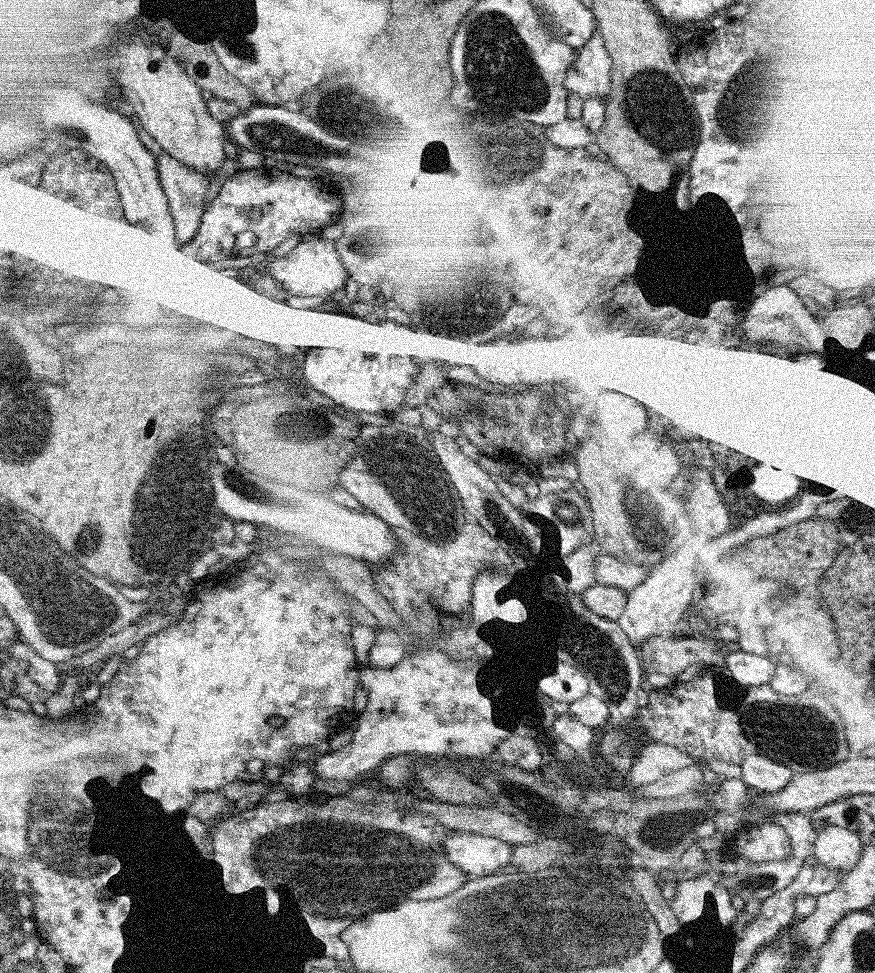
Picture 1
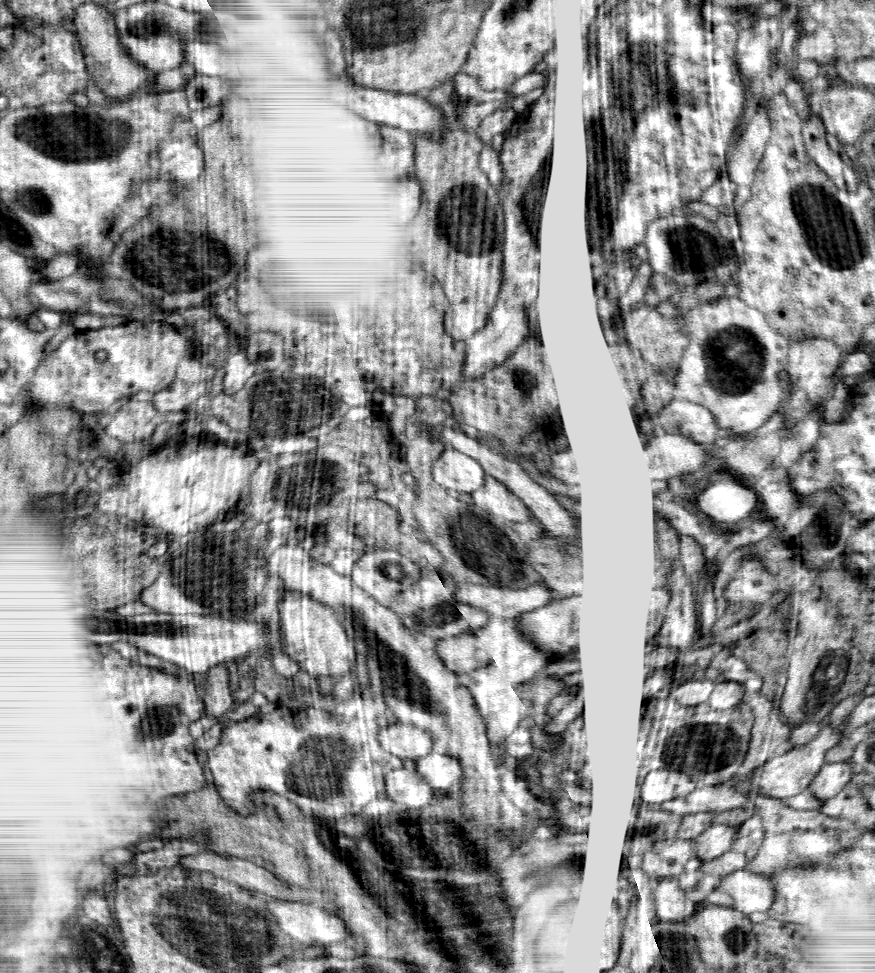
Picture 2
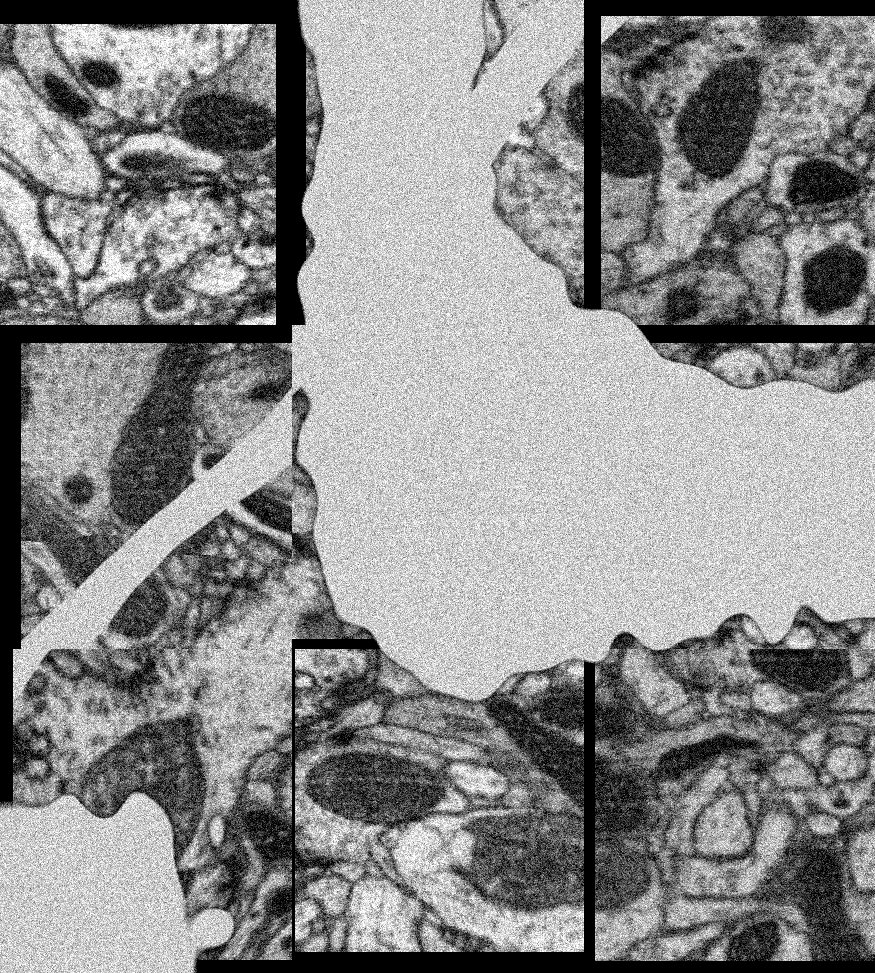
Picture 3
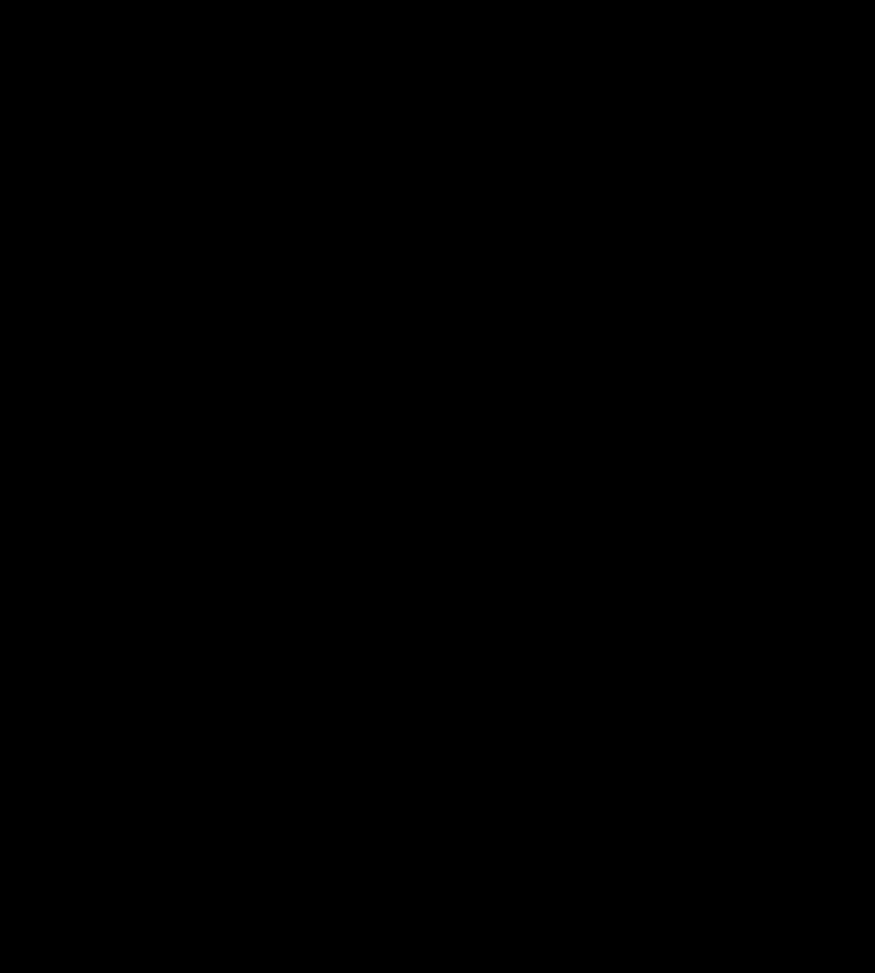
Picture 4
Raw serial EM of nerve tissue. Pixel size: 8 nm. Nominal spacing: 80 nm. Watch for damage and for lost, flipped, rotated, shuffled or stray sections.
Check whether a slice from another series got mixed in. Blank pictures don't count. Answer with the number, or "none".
none

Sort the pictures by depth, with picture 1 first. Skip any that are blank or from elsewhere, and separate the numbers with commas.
1, 3, 2

